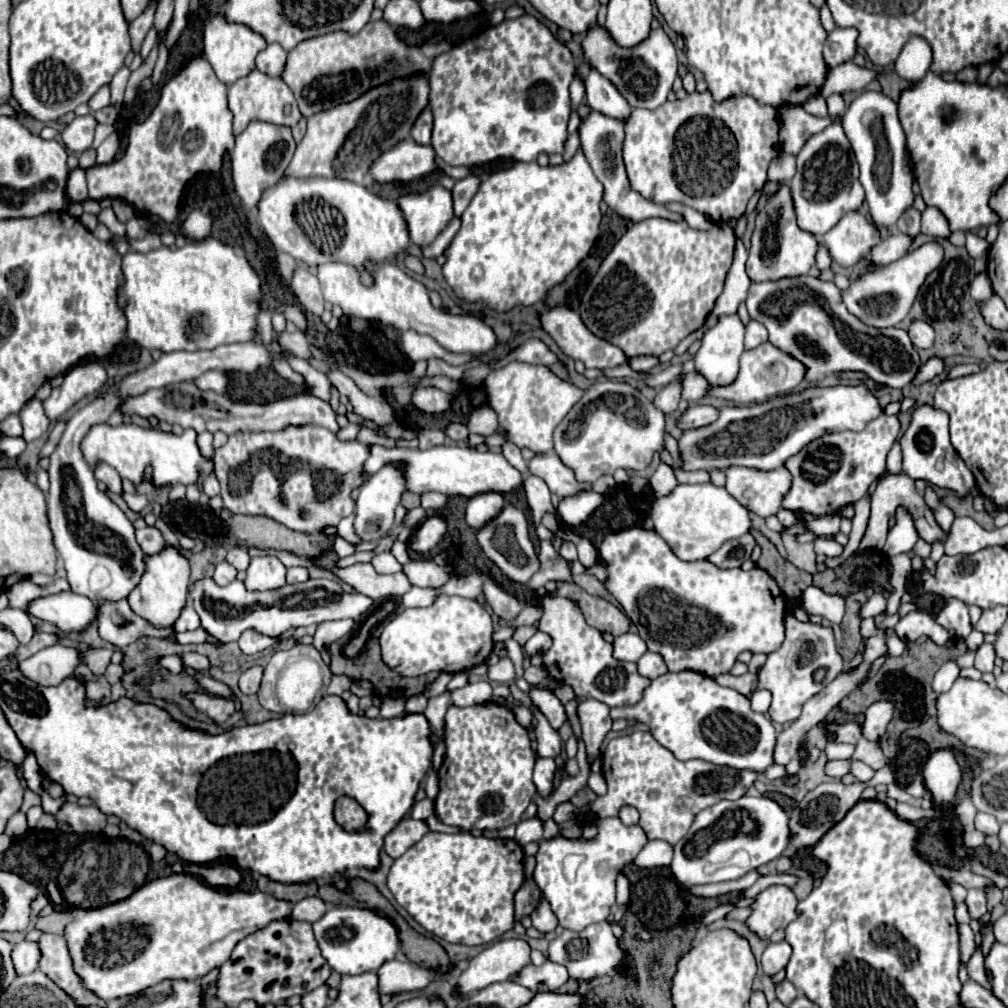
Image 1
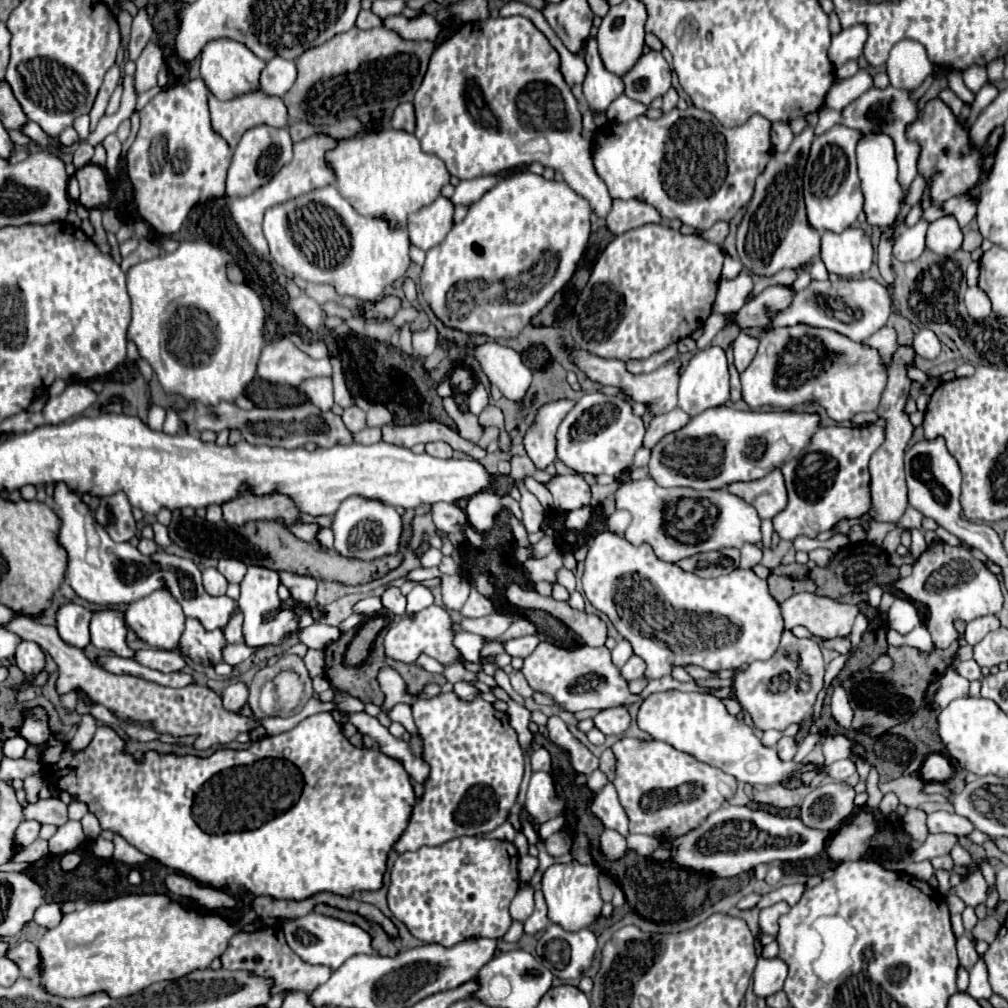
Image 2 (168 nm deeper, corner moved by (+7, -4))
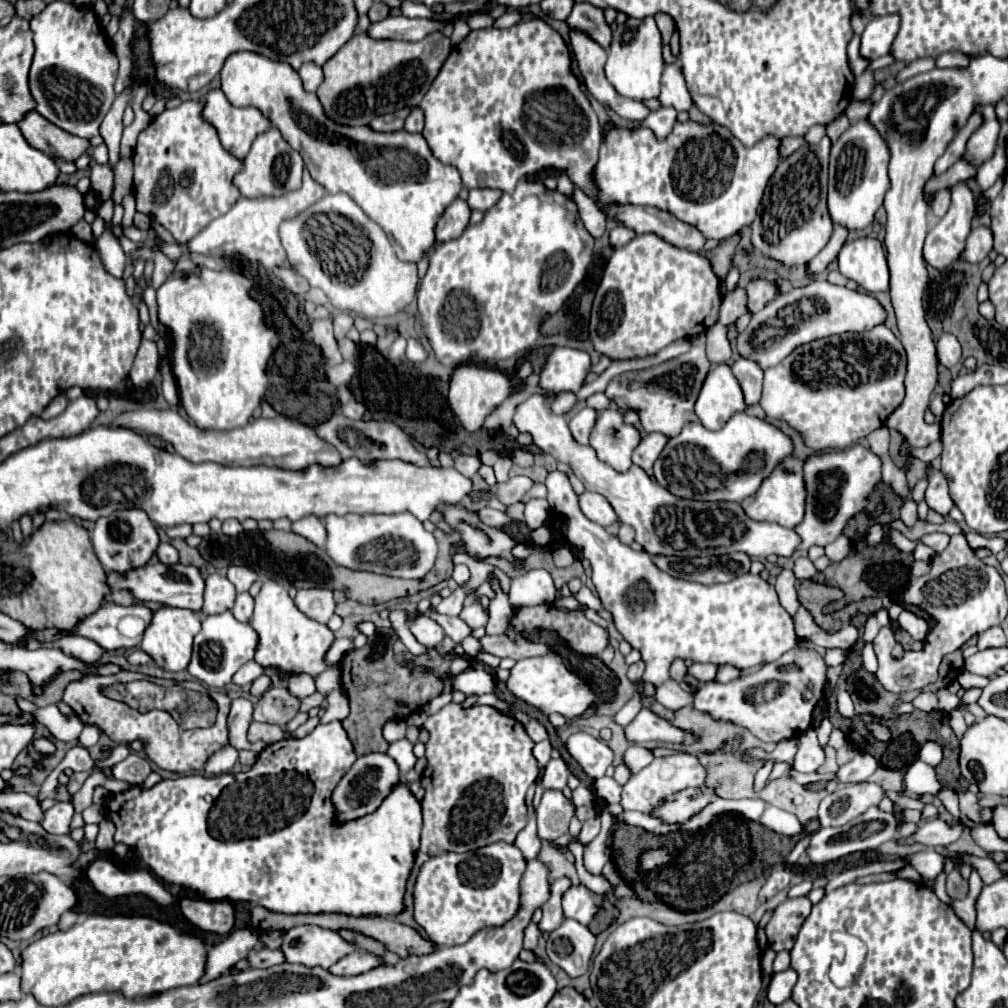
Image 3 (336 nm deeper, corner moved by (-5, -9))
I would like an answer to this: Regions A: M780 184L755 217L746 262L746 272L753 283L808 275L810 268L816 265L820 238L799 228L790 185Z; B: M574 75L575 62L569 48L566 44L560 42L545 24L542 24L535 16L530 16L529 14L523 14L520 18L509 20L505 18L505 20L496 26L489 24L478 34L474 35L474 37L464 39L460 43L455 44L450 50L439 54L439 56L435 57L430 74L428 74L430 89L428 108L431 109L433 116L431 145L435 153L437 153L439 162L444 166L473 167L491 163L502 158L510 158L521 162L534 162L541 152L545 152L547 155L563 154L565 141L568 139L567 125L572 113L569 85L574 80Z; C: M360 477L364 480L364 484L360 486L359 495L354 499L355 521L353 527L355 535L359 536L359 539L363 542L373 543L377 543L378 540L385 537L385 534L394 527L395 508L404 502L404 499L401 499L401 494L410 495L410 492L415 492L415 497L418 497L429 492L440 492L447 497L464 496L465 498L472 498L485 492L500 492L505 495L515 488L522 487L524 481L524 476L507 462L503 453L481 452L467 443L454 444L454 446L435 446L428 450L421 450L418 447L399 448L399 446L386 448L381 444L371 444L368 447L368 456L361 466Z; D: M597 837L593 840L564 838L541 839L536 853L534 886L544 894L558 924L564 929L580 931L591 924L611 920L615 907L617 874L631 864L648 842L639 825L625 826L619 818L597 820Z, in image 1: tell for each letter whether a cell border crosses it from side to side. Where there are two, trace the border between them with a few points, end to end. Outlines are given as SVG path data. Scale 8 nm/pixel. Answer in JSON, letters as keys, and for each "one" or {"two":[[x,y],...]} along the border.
{"A":"one","B":"one","C":{"two":[[364,481],[387,463],[393,463],[399,469],[407,493]]},"D":"one"}

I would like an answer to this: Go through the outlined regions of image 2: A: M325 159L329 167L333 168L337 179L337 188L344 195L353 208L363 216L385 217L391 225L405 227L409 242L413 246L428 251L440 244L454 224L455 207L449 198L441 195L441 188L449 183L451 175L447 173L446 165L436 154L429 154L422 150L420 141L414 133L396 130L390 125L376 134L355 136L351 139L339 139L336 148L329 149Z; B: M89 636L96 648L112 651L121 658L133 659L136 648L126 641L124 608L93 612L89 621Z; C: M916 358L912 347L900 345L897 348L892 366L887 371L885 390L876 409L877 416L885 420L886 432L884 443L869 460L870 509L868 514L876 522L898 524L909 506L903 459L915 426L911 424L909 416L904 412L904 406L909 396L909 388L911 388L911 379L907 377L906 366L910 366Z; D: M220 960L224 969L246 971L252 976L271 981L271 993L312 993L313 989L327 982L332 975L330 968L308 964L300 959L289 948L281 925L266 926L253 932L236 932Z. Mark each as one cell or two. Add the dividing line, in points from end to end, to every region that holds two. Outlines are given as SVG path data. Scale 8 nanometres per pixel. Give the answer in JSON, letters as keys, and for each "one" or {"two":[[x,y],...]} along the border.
{"A":{"two":[[440,195],[428,205],[424,205],[415,211],[406,220],[405,226]]},"B":"one","C":"one","D":"one"}

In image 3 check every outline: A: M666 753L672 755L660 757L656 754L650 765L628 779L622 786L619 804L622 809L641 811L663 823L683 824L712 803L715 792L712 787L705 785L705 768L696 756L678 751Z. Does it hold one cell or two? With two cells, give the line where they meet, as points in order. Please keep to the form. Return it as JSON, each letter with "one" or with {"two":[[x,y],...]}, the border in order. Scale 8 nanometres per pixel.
{"A":{"two":[[705,785],[683,788],[670,797],[665,797],[649,814]]}}

